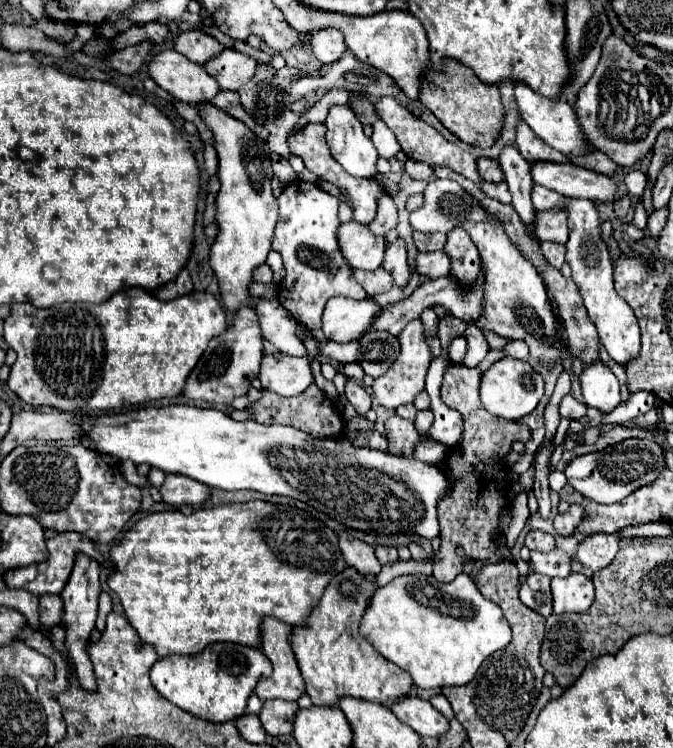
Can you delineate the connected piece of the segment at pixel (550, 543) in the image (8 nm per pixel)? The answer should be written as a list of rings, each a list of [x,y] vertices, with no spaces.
[[[532,530],[526,536],[526,546],[530,550],[549,552],[555,548],[555,537],[540,530]]]

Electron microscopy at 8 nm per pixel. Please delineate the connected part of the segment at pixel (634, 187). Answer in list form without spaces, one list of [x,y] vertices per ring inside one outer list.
[[[630,170],[630,172],[626,174],[626,178],[624,178],[624,184],[626,184],[630,196],[640,198],[642,192],[644,192],[644,186],[646,186],[646,176],[644,176],[644,172],[640,172],[640,170]]]

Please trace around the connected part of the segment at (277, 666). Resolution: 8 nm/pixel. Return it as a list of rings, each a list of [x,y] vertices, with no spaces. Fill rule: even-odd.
[[[264,618],[260,626],[262,650],[272,662],[272,676],[262,678],[256,684],[256,696],[260,700],[280,698],[280,700],[298,700],[304,694],[304,682],[294,658],[294,652],[288,644],[292,626],[276,620]]]

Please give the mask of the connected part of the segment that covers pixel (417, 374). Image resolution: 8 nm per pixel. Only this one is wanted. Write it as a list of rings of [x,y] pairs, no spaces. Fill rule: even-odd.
[[[420,318],[408,322],[408,326],[398,334],[398,340],[400,340],[400,356],[394,360],[394,364],[388,368],[388,372],[382,374],[380,378],[376,378],[374,384],[372,384],[374,396],[388,410],[394,410],[402,404],[412,404],[414,402],[416,394],[420,394],[424,390],[424,376],[426,376],[428,366],[434,358],[432,350],[428,346],[426,334],[424,334],[424,322]]]

